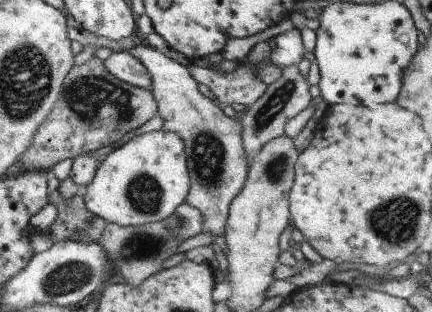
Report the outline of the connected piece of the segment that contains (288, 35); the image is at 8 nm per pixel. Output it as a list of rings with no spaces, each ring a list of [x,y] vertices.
[[[292,29],[275,37],[276,49],[270,54],[270,61],[279,68],[298,66],[305,57],[305,43],[299,29]]]

